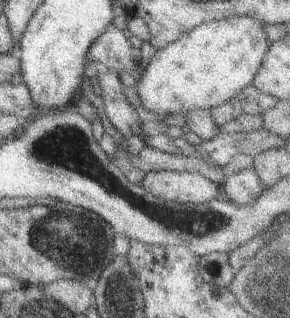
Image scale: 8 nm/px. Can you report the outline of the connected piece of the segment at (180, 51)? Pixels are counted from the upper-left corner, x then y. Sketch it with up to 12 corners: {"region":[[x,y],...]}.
{"region":[[249,16],[199,24],[135,84],[161,120],[251,84],[268,45]]}

